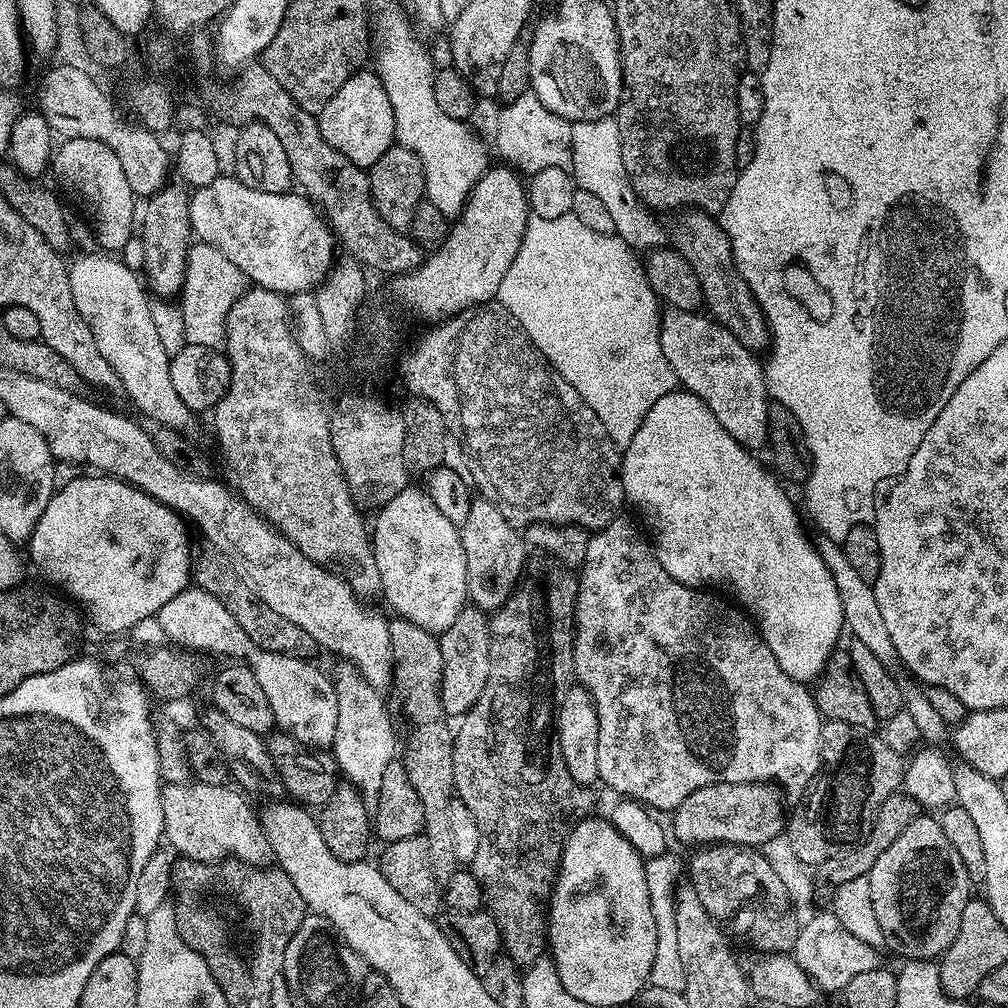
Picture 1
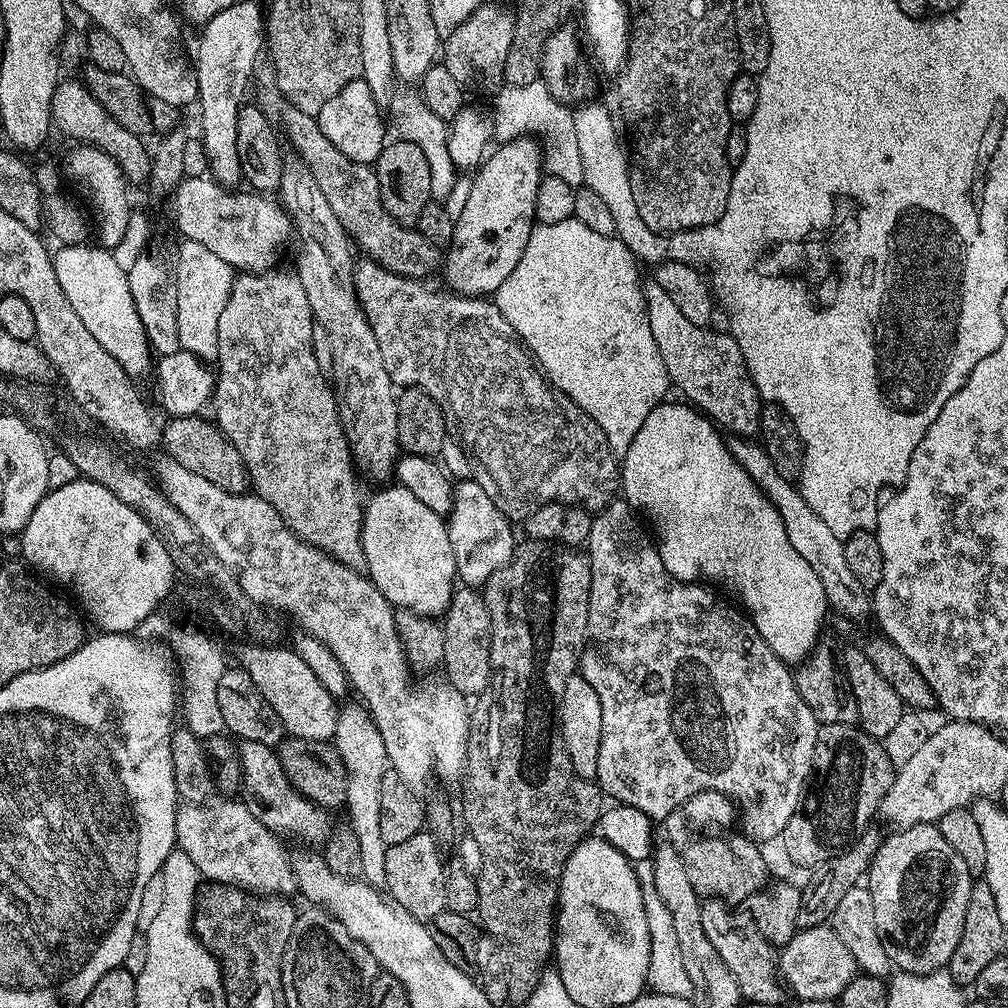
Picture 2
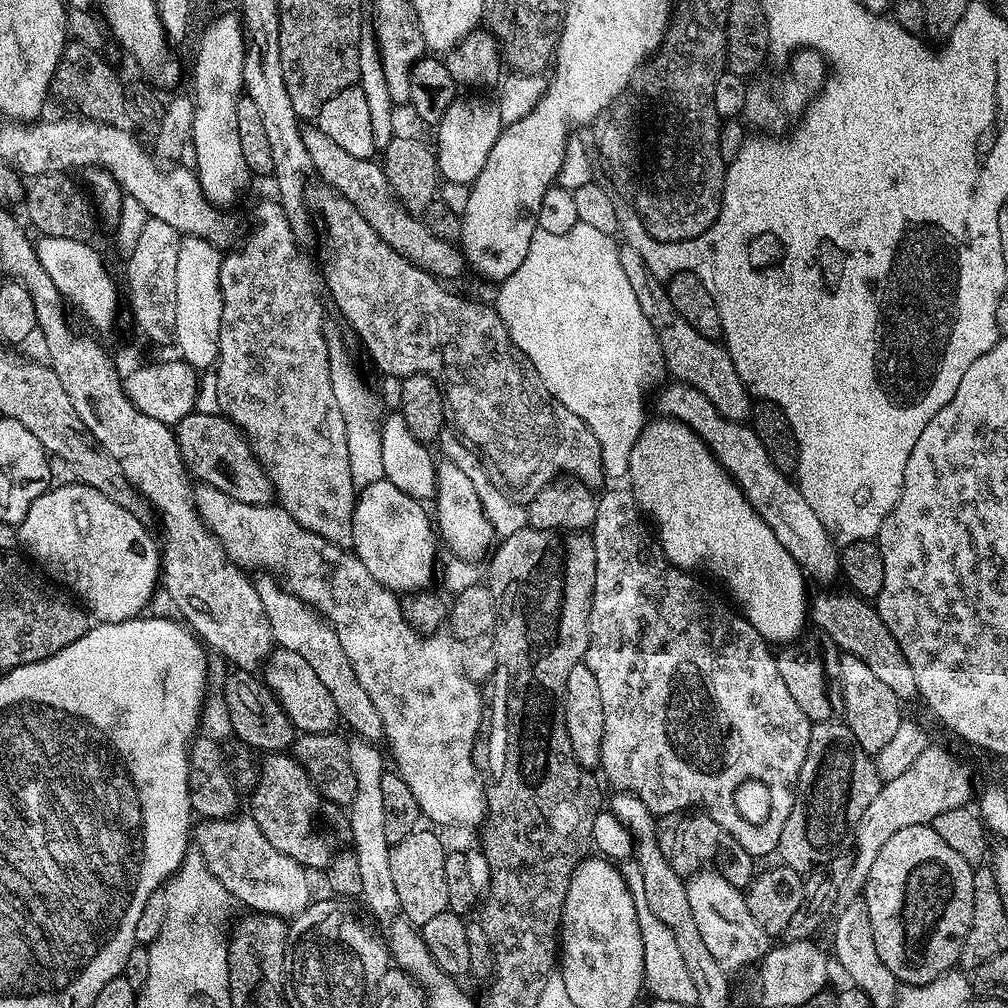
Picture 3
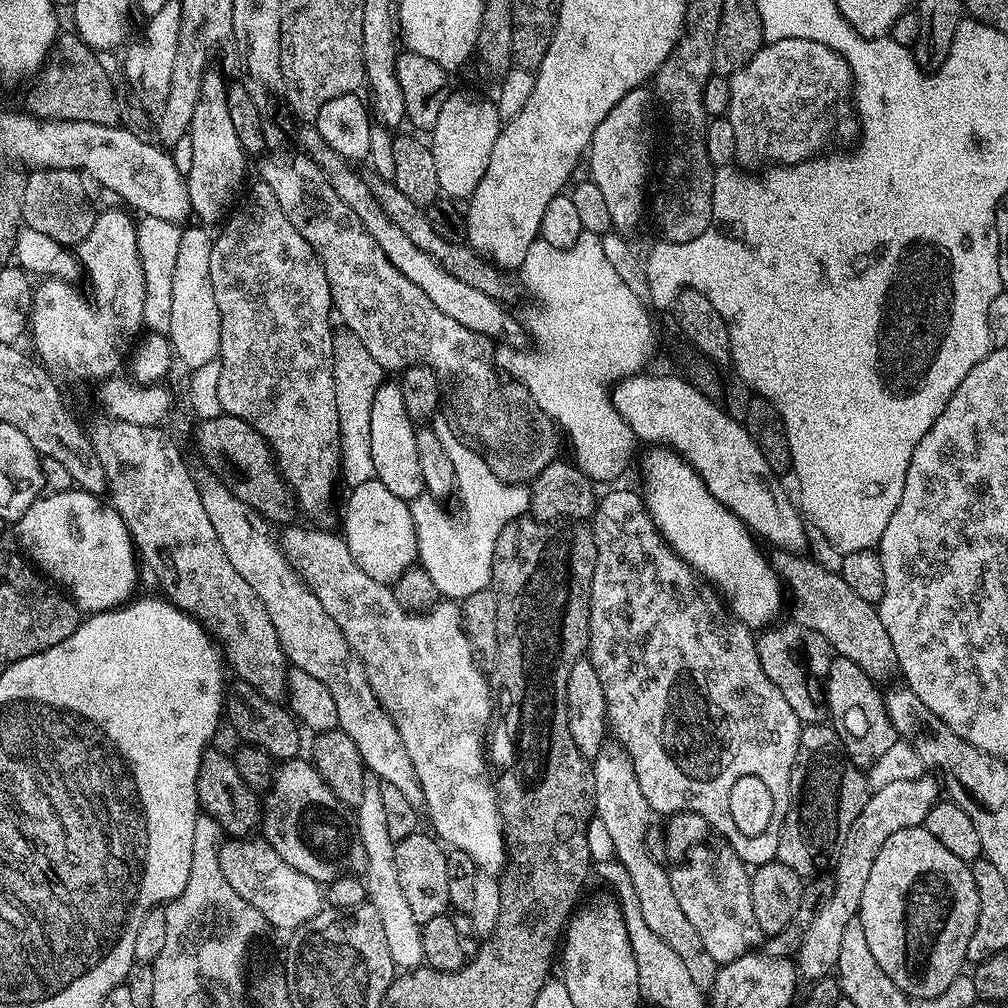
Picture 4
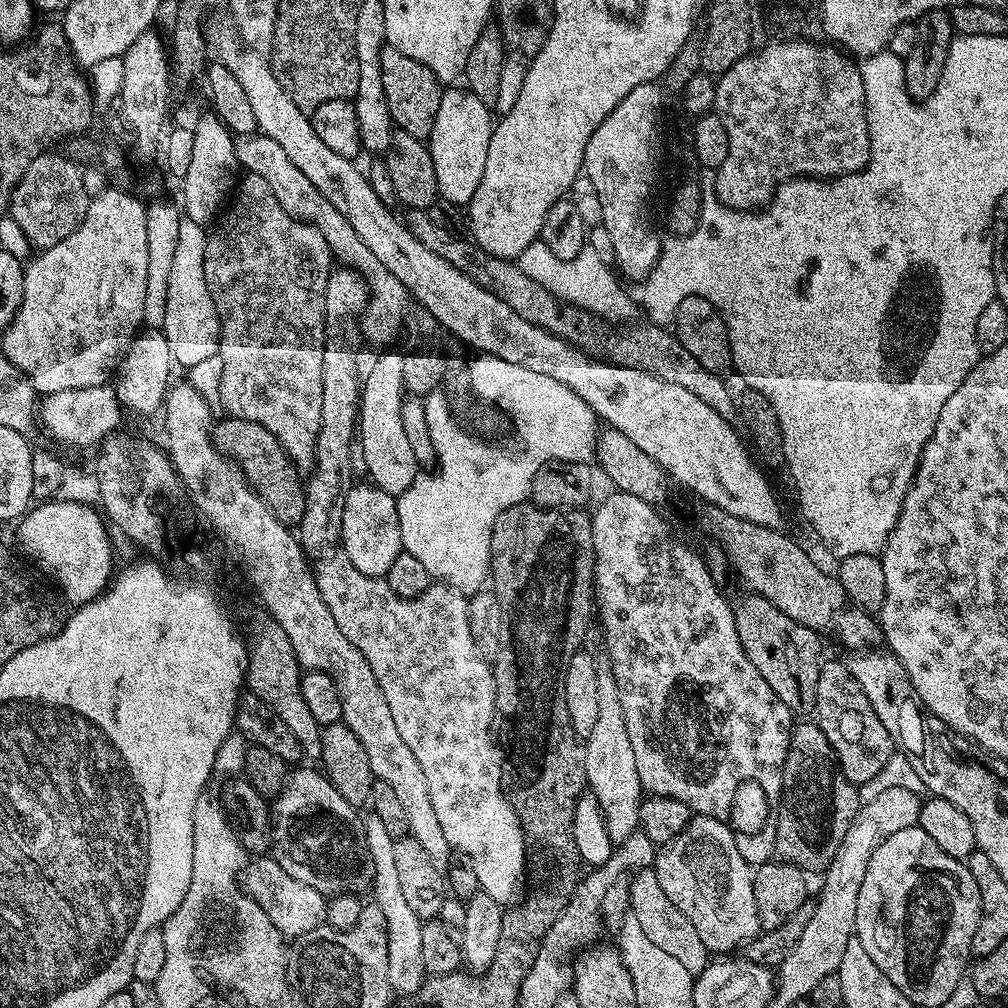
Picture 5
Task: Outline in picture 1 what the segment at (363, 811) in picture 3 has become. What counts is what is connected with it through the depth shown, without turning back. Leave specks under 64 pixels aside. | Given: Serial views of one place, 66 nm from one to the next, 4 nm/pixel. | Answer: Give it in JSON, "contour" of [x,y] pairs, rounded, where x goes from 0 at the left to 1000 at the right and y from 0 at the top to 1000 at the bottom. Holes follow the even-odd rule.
{"contour":[[[343,657],[336,661],[333,669],[329,671],[334,689],[335,709],[334,723],[327,744],[338,769],[353,782],[361,797],[369,800],[373,797],[379,767],[392,753],[393,734],[387,714],[381,706],[376,686],[358,673],[352,660]]]}

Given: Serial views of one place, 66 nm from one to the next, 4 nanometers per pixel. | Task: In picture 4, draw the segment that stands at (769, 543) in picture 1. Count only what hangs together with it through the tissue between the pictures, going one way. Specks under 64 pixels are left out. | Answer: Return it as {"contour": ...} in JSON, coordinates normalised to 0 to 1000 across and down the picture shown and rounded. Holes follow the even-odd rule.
{"contour":[[[647,442],[642,447],[639,457],[635,460],[635,468],[639,471],[637,491],[655,533],[689,567],[694,568],[703,579],[713,584],[726,610],[731,611],[741,623],[757,625],[763,622],[774,607],[776,576],[770,564],[767,563],[765,555],[760,551],[760,548],[758,552],[757,546],[753,544],[755,541],[746,525],[737,520],[712,494],[708,494],[708,490],[704,490],[704,486],[700,486],[694,471],[678,454],[672,452],[666,444]]]}

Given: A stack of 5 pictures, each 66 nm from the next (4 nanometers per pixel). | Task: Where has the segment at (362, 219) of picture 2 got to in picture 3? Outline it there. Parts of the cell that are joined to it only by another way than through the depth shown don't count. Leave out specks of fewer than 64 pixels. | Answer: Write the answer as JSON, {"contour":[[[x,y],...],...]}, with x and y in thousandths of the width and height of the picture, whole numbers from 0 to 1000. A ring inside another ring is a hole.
{"contour":[[[303,126],[301,133],[304,153],[308,153],[310,171],[335,192],[343,195],[357,209],[359,216],[363,216],[363,220],[371,226],[371,232],[375,232],[375,236],[383,240],[383,244],[390,246],[416,269],[425,270],[438,280],[452,278],[462,270],[459,249],[427,232],[427,228],[423,228],[421,219],[416,213],[401,207],[399,200],[390,192],[380,166],[374,160],[372,163],[372,158],[351,157],[351,153],[343,153],[339,145],[334,145],[328,137],[323,137],[317,126],[309,126]]]}

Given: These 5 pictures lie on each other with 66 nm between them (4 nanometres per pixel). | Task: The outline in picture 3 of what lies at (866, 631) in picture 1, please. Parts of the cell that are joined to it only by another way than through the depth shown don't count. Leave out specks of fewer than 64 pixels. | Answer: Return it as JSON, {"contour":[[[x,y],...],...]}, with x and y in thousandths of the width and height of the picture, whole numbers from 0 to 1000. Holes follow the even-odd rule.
{"contour":[[[667,379],[667,382],[655,393],[655,405],[660,414],[675,417],[682,421],[713,458],[715,464],[728,477],[738,490],[739,496],[752,511],[768,526],[768,534],[784,546],[788,558],[792,558],[803,572],[814,575],[814,580],[821,581],[825,574],[833,571],[833,550],[825,531],[812,518],[812,510],[804,503],[804,498],[796,494],[793,483],[779,469],[768,462],[756,435],[741,420],[722,417],[704,403],[704,395],[684,381]],[[784,476],[784,477],[782,477]],[[786,479],[786,480],[785,480]]]}

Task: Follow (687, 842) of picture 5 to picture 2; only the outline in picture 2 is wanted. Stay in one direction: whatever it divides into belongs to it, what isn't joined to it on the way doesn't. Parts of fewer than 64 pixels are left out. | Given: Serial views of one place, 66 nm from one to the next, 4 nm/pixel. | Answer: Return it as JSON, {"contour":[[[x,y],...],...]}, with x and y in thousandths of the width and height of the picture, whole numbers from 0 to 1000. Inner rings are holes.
{"contour":[[[713,891],[699,892],[694,902],[700,929],[707,936],[708,942],[712,942],[716,954],[720,954],[720,962],[728,966],[735,989],[739,993],[747,992],[750,996],[776,995],[780,989],[780,980],[772,963],[771,941],[760,931],[756,931],[745,909],[719,897]]]}

